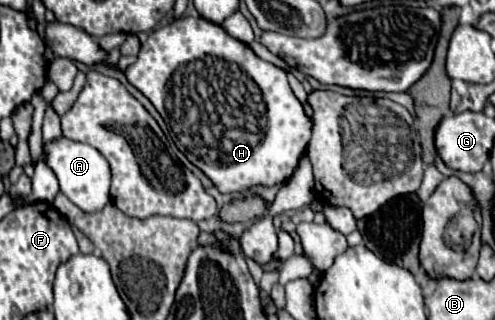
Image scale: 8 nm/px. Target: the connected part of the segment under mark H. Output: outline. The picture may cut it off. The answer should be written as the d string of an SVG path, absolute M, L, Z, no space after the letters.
M180 17L150 33L136 61L120 71L124 71L130 85L150 99L156 111L164 117L176 147L190 159L190 163L214 181L220 193L246 191L252 185L286 183L298 167L298 159L312 133L312 121L304 115L300 101L292 93L286 71L262 61L246 43L230 37L220 25L202 17Z

